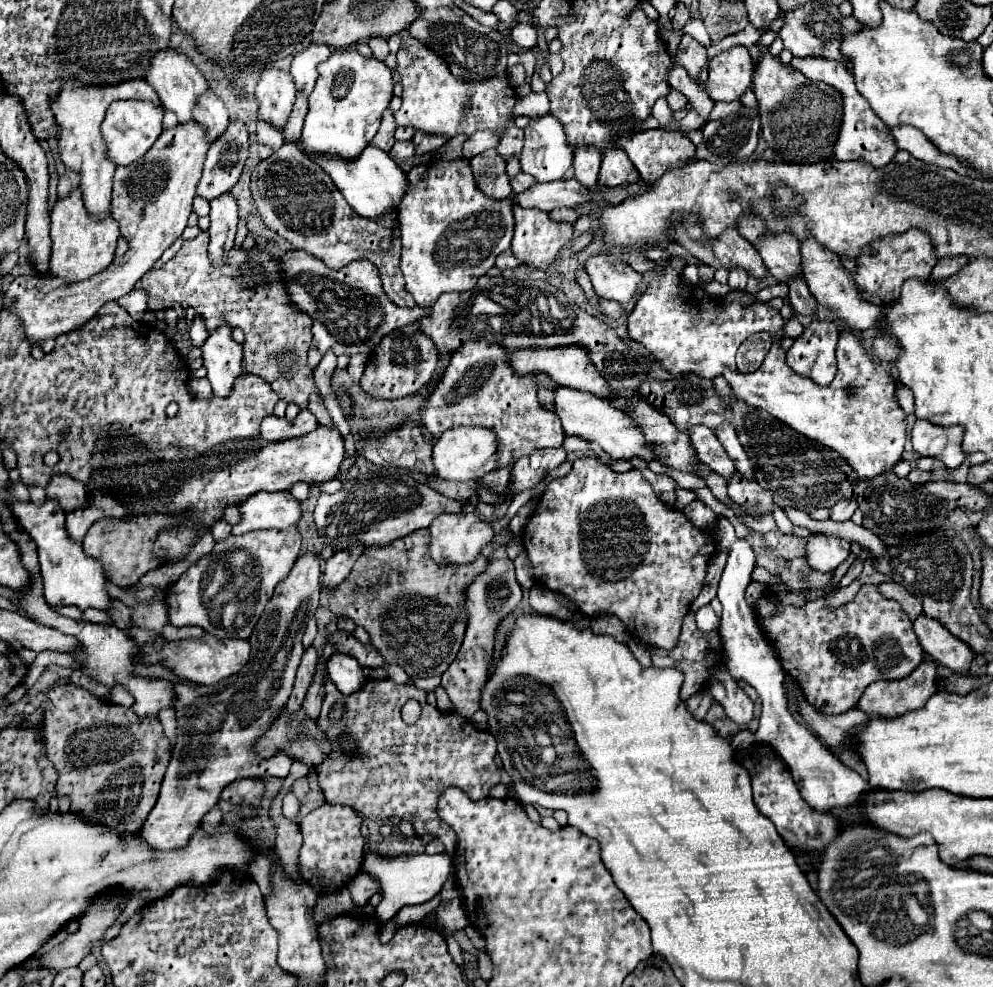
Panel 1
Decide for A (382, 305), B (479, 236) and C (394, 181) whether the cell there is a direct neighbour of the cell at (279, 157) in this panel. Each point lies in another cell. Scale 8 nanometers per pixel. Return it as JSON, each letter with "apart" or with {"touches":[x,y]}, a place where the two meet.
{"A":{"touches":[353,262]},"B":{"touches":[399,263]},"C":{"touches":[346,199]}}

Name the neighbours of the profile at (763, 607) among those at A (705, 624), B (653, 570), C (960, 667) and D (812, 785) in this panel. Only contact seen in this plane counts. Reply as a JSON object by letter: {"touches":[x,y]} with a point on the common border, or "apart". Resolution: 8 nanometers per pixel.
{"A":"apart","B":"apart","C":{"touches":[917,637]},"D":{"touches":[775,653]}}

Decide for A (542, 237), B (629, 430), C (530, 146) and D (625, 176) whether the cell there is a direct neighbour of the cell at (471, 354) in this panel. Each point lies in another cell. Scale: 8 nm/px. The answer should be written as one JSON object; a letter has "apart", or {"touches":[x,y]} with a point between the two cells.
{"A":"apart","B":{"touches":[560,422]},"C":"apart","D":"apart"}

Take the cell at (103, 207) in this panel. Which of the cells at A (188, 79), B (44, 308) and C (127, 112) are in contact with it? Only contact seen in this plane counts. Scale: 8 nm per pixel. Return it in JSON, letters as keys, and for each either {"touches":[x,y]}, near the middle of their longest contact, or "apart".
{"A":{"touches":[154,89]},"B":{"touches":[111,191]},"C":{"touches":[103,119]}}

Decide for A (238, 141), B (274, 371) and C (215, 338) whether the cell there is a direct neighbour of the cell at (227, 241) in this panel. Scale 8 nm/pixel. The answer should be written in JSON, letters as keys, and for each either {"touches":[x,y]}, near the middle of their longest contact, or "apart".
{"A":{"touches":[219,195]},"B":{"touches":[209,257]},"C":"apart"}

